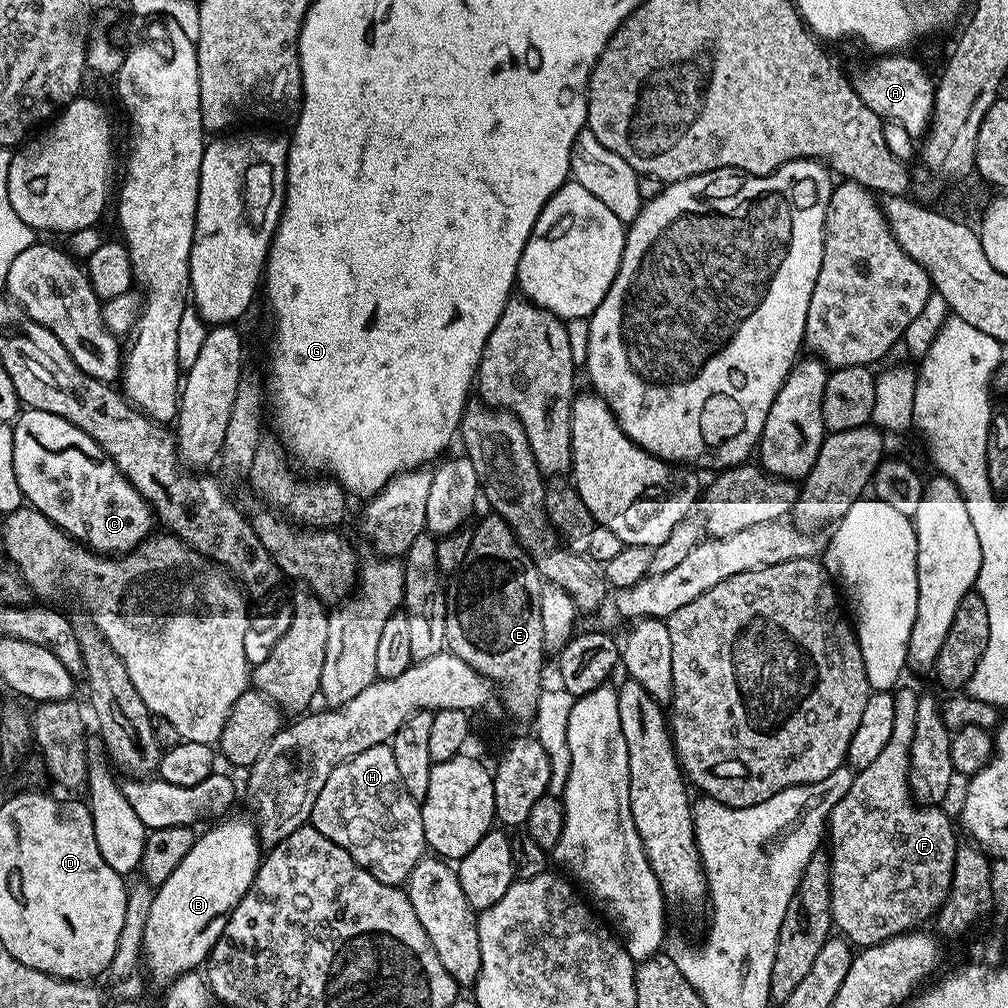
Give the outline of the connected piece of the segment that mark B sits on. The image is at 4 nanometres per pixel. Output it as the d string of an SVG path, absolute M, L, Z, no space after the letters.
M221 819L209 827L209 832L201 831L178 870L155 889L150 918L146 918L142 960L161 986L169 985L184 972L199 969L207 961L228 915L250 890L260 868L262 845L255 823L251 819L232 819Z

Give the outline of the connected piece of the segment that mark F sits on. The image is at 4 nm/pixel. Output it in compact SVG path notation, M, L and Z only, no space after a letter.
M900 686L894 692L894 734L890 734L890 739L886 741L886 746L878 753L878 758L870 762L870 766L859 769L853 775L850 790L834 806L834 810L828 815L826 825L827 843L832 843L830 847L830 910L832 911L832 923L835 931L857 949L869 948L875 944L881 944L884 940L889 940L895 936L901 936L904 932L910 932L921 927L923 920L931 921L935 917L938 909L944 905L944 899L948 897L950 882L954 874L954 858L956 857L956 845L958 837L952 829L952 820L940 806L925 806L917 802L908 785L908 775L910 774L910 742L914 742L914 722L918 714L918 702L920 696L912 688Z

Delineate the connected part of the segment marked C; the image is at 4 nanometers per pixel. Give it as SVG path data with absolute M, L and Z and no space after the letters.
M24 408L12 424L14 434L14 474L18 474L18 486L22 490L25 501L37 512L42 513L50 522L54 522L73 540L101 554L123 554L140 547L153 535L152 522L154 513L122 475L118 466L114 466L111 458L78 426L66 422L66 418L58 418L58 414L50 414L46 410Z

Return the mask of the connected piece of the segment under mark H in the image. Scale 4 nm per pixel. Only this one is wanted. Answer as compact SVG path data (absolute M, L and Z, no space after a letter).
M388 744L362 750L362 754L337 766L334 774L326 778L326 786L322 786L322 794L318 794L318 802L314 802L310 823L326 838L330 838L330 842L342 846L342 850L346 850L346 854L350 854L358 866L374 874L374 878L383 884L403 885L418 862L426 856L426 834L422 830L420 804L406 790Z

